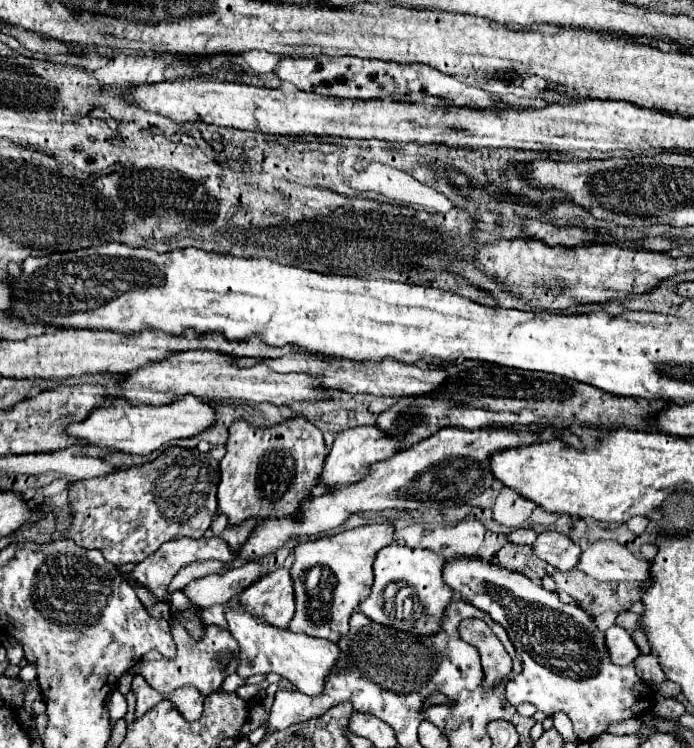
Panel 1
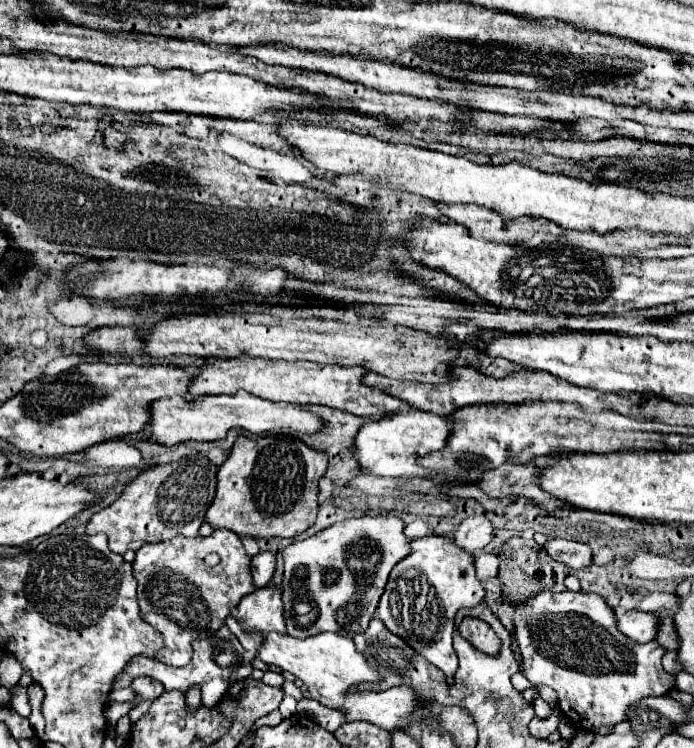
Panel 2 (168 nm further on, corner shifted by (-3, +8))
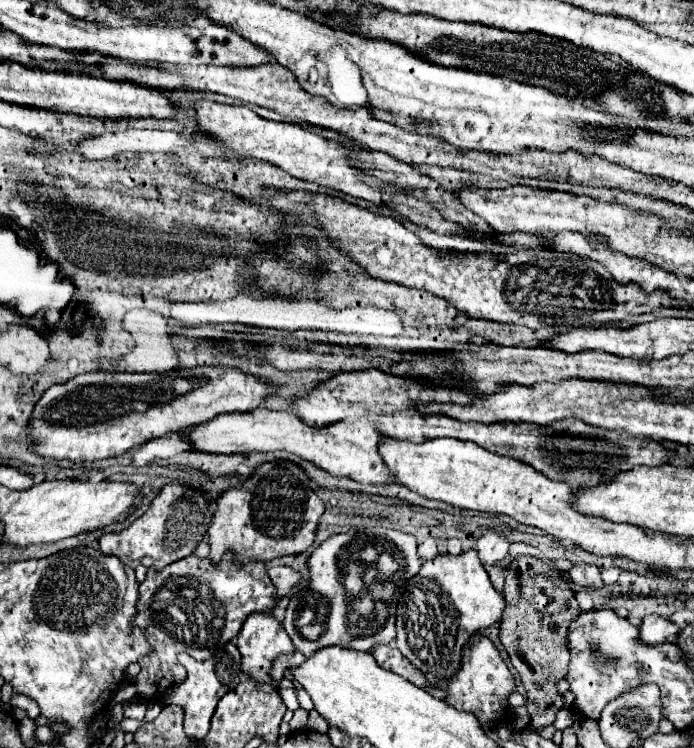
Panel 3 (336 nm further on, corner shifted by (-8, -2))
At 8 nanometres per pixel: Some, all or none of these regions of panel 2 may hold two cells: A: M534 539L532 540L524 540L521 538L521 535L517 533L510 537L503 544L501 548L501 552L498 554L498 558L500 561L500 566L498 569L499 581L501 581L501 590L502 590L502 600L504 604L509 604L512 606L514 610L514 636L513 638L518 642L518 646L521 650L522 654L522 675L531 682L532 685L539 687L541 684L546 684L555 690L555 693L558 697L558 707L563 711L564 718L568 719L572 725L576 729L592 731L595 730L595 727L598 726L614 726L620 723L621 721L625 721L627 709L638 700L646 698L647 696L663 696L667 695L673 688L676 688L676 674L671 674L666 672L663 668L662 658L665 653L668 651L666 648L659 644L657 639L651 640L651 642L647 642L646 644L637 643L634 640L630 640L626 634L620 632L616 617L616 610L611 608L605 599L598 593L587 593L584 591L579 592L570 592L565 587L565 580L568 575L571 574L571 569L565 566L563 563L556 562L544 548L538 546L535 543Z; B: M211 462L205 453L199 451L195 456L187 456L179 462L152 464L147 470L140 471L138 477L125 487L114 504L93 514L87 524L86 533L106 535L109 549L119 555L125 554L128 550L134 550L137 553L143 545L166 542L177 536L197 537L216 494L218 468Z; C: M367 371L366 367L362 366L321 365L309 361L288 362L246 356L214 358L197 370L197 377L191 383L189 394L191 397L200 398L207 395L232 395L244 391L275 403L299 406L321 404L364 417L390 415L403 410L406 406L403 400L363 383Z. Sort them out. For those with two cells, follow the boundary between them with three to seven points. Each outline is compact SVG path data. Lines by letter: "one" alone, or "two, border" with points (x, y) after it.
A: two, border (567, 589), (562, 592), (540, 592), (520, 604), (511, 605)
B: one
C: one

